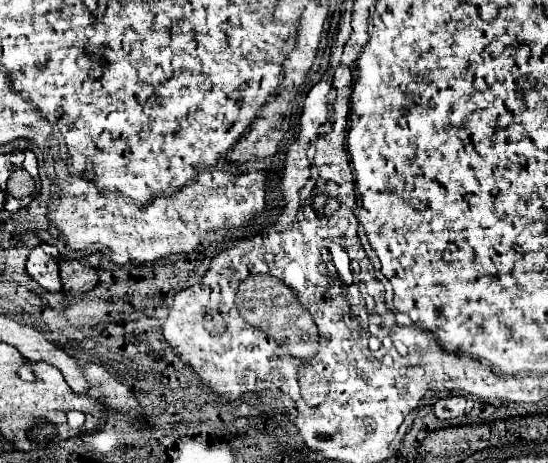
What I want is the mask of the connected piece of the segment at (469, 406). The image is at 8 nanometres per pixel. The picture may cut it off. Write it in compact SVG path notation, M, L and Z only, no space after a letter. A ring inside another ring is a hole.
M447 397L435 403L435 415L439 419L453 419L453 417L471 417L477 401L471 397Z

